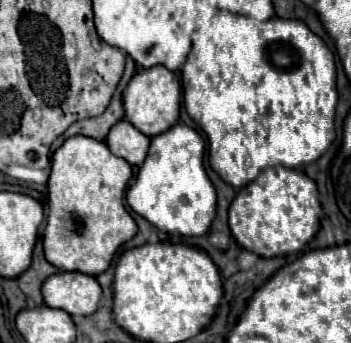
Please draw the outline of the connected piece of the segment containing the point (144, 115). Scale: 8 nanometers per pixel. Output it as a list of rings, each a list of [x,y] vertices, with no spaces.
[[[165,66],[139,70],[123,92],[123,108],[125,108],[125,120],[131,122],[145,136],[151,138],[161,132],[167,132],[171,126],[177,124],[181,110],[181,82],[177,74],[167,70]]]

